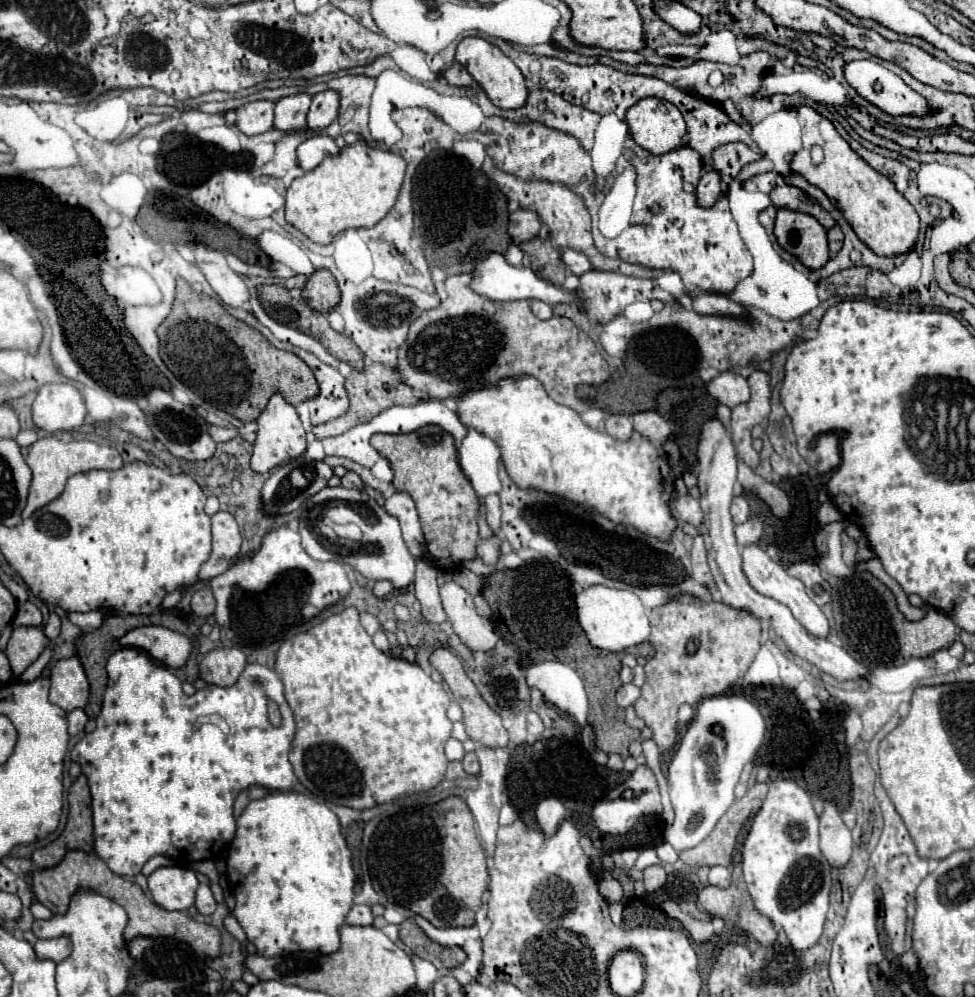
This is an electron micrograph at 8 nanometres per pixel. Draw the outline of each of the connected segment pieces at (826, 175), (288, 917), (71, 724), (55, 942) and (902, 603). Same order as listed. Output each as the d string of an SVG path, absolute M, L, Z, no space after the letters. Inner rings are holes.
M800 107L796 113L802 125L804 145L792 159L792 171L800 173L808 183L822 189L832 199L832 203L840 207L844 219L850 223L858 239L876 255L896 257L912 251L918 239L920 219L904 195L896 191L888 177L876 173L862 157L856 157L856 153L852 153L850 145L838 135L828 119L810 107ZM814 145L820 145L824 151L824 159L818 165L814 165L810 159L810 147Z
M294 791L270 793L262 799L250 801L244 813L236 819L236 835L230 843L226 863L228 887L236 897L234 917L262 957L294 951L334 953L340 949L338 931L346 921L346 913L354 905L356 875L352 869L352 853L334 811Z
M74 709L68 713L68 733L70 735L78 735L84 731L84 725L86 725L88 717L82 709Z
M56 937L56 939L40 939L34 945L36 955L40 959L52 959L56 963L60 963L62 959L66 959L72 951L72 943L68 937Z
M892 581L892 585L888 585L888 589L896 595L896 601L898 601L898 609L900 609L900 613L908 619L908 621L920 621L922 617L924 617L924 611L922 609L918 609L918 607L912 607L910 603L908 603L908 597L906 597L906 593L902 591L902 587L896 583L896 581Z

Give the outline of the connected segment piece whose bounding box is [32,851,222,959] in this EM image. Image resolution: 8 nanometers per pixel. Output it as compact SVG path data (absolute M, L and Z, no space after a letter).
M72 851L64 857L64 861L52 869L42 869L32 873L32 887L36 893L36 899L46 905L52 913L64 915L68 911L70 899L78 889L92 889L98 895L104 895L112 899L114 903L122 905L128 913L128 925L124 929L124 939L132 941L134 937L174 937L178 941L184 941L192 947L192 951L204 959L216 959L222 955L220 949L220 931L208 923L198 923L190 919L184 911L164 911L158 905L152 903L150 897L144 895L144 891L136 885L130 883L116 873L112 873L104 861L100 861L98 855L86 853L86 851Z

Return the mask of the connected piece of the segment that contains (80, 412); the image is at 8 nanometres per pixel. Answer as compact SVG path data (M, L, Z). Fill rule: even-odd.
M70 383L44 385L32 403L32 421L46 433L78 429L84 423L84 417L84 399Z

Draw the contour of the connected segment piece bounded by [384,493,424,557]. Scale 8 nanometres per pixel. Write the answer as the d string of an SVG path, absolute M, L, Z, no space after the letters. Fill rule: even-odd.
M394 493L392 497L386 499L384 509L388 515L392 515L400 521L408 551L414 557L422 557L424 555L424 533L422 533L416 503L412 501L412 497L408 493Z

